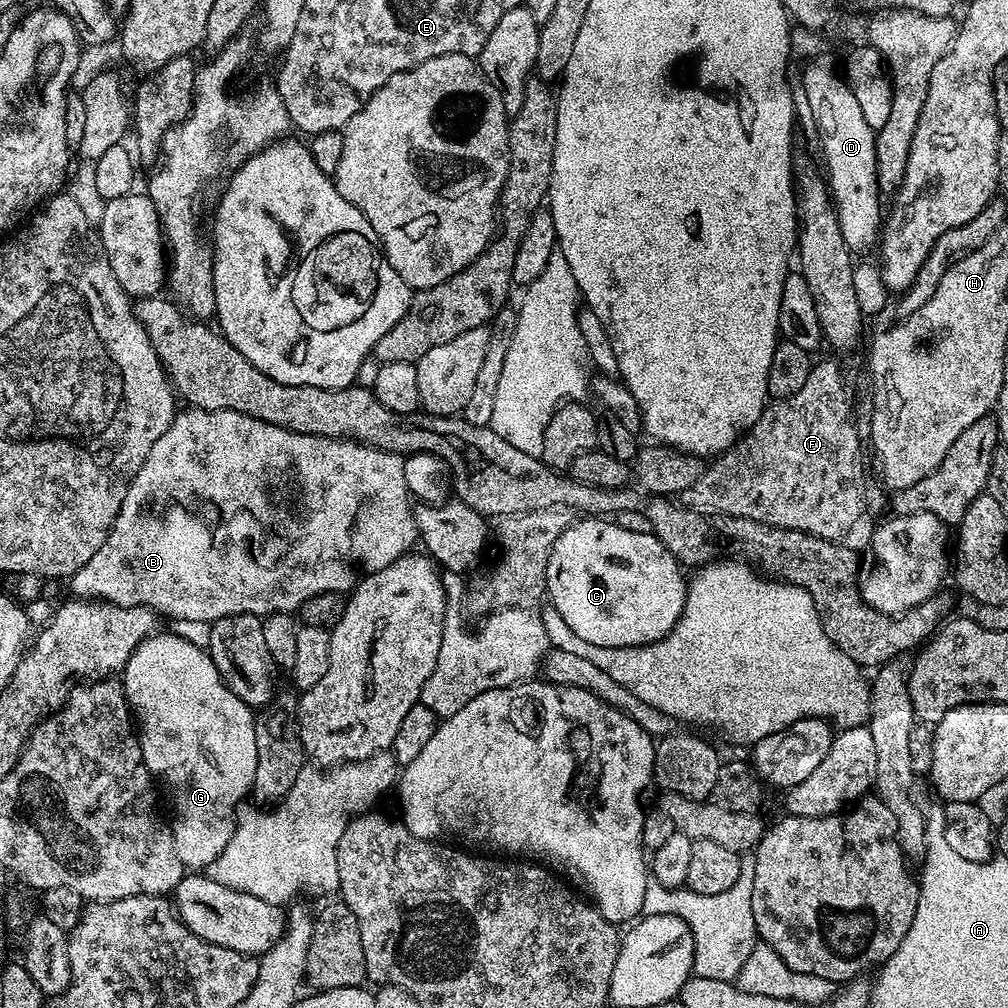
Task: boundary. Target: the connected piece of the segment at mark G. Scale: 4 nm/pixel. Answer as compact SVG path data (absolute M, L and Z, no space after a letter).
M162 632L159 634L150 634L136 647L134 654L130 654L130 658L126 662L122 673L122 683L124 693L128 699L128 706L132 709L135 723L138 725L138 739L140 741L144 764L153 777L161 776L172 787L172 800L176 803L176 817L170 820L172 837L174 838L174 850L184 864L185 869L204 870L207 869L208 864L214 858L218 858L222 854L222 850L226 850L226 842L230 842L230 838L236 829L236 821L238 819L236 807L244 799L249 799L252 785L254 784L254 766L258 766L256 718L253 709L248 707L247 702L233 688L225 684L224 677L221 676L218 666L212 661L212 657L208 655L207 651L201 645L199 648L194 641L187 640L184 636L171 636L168 632Z

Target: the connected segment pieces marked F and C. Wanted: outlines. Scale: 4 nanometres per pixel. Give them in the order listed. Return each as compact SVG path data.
M843 367L834 372L832 376L816 374L815 370L811 369L810 378L806 378L806 382L803 384L802 390L798 390L798 394L790 394L784 400L772 400L765 407L764 413L756 417L748 431L743 433L727 452L722 452L715 457L705 467L703 474L683 492L683 507L691 508L696 514L713 514L712 512L716 512L717 517L741 516L747 520L762 522L770 526L805 532L815 536L818 540L843 541L845 539L843 536L859 522L860 515L864 512L864 468L860 465L860 438L856 434L855 426L852 425L852 400L848 397L848 384L844 381L845 378L846 372Z
M576 518L573 519L570 527L562 530L562 534L558 534L558 540L554 542L554 546L550 550L550 558L546 566L546 586L548 587L546 596L551 607L556 608L558 614L562 614L562 618L566 618L566 626L570 626L570 630L574 630L574 634L578 634L578 638L586 638L586 642L594 642L594 646L603 648L636 648L639 644L653 644L654 641L660 640L676 624L688 593L686 576L683 574L685 575L680 561L676 559L675 551L669 545L667 548L656 537L656 534L622 530L622 526L618 526L608 518Z

